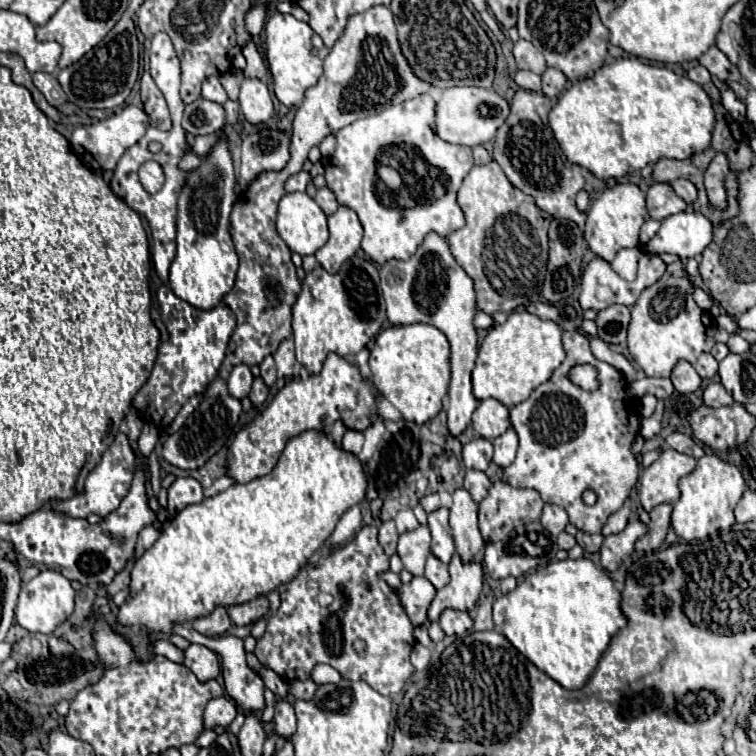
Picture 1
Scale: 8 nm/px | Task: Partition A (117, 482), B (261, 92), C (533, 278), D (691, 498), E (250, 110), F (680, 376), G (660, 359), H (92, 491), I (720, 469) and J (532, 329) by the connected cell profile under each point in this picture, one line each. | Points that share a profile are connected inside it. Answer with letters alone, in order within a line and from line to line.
A H
B E
C
D I
F
G
J

